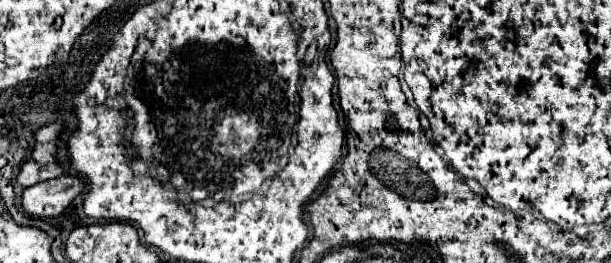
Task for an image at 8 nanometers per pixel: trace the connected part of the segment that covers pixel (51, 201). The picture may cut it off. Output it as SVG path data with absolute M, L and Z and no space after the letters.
M61 175L61 177L27 187L23 191L21 205L23 205L23 211L27 215L57 217L83 191L85 191L85 177Z

